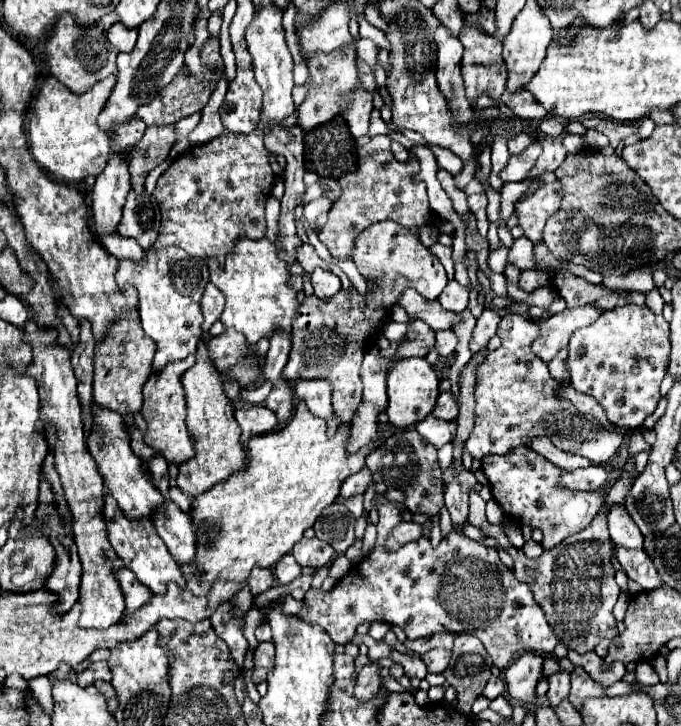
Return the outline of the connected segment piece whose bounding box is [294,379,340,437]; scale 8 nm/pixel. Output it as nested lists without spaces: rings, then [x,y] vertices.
[[[296,381],[294,383],[294,393],[298,399],[302,399],[310,413],[316,417],[322,417],[328,425],[328,437],[334,437],[334,433],[338,431],[340,421],[336,421],[332,405],[330,405],[330,397],[332,397],[332,389],[328,381]]]

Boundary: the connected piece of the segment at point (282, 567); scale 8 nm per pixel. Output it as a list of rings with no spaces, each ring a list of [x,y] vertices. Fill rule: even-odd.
[[[291,554],[284,555],[275,566],[275,575],[281,585],[287,585],[302,573],[301,566]]]

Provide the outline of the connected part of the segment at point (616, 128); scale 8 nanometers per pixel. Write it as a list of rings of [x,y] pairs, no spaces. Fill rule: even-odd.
[[[588,119],[588,129],[590,127],[594,127],[594,129],[600,129],[602,127],[602,133],[606,133],[608,135],[608,139],[610,139],[610,143],[612,143],[612,147],[616,147],[622,139],[626,139],[628,135],[632,135],[632,133],[636,133],[636,127],[634,125],[624,125],[624,123],[618,123],[618,121],[614,121],[614,119],[600,119],[600,123],[596,123],[598,119]]]

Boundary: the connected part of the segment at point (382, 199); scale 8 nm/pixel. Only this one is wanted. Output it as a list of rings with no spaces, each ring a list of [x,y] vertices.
[[[386,135],[372,137],[364,147],[356,147],[356,153],[358,153],[358,169],[338,179],[342,195],[338,197],[338,201],[332,203],[328,211],[328,225],[318,235],[322,243],[330,249],[330,253],[342,261],[350,259],[356,235],[362,233],[368,225],[374,225],[378,221],[392,219],[398,225],[410,229],[412,233],[416,233],[418,227],[438,223],[438,217],[432,215],[430,211],[426,185],[412,183],[412,176],[420,170],[419,161],[415,156],[411,156],[406,163],[394,159]]]

